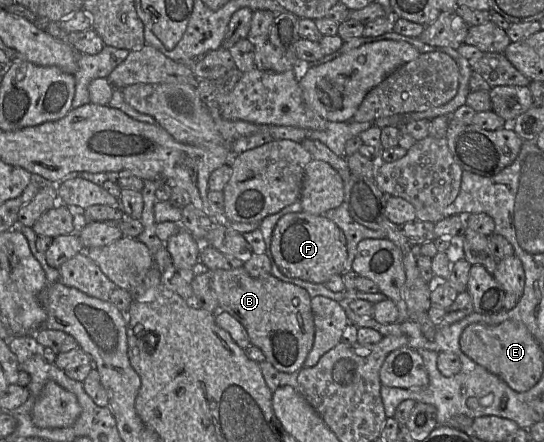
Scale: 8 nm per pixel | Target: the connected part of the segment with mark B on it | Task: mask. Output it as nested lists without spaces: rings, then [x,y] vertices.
[[[243,267],[210,272],[211,288],[219,310],[228,312],[244,326],[250,343],[258,347],[265,360],[279,372],[299,372],[314,342],[313,313],[308,292],[272,274],[252,277]]]

